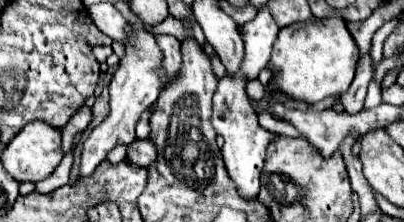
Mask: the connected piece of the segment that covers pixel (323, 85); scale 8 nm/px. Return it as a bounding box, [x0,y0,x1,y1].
[268,18,360,102]

